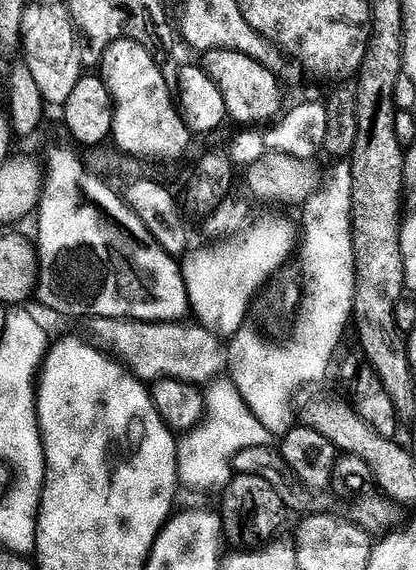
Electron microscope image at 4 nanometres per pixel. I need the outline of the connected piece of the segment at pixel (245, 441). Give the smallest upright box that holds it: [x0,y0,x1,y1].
[177,377,272,491]

